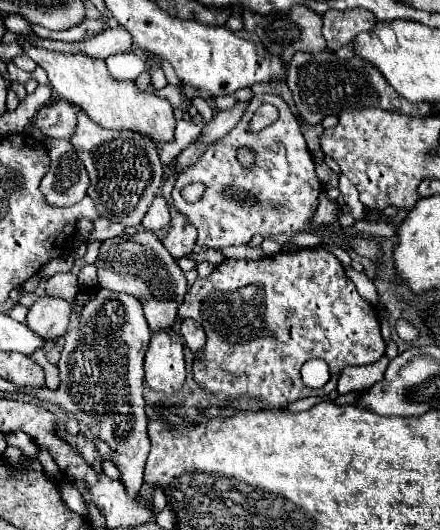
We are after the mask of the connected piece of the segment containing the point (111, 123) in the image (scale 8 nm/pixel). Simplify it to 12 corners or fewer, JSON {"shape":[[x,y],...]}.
{"shape":[[18,39],[58,97],[104,129],[158,147],[174,139],[166,99],[116,81],[102,59]]}

